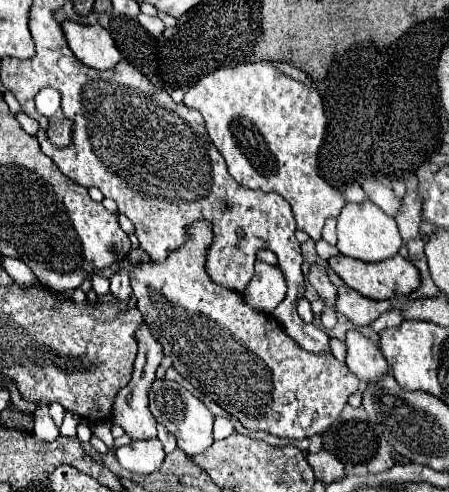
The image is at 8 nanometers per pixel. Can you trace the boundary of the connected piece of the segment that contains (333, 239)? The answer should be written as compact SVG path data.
M329 218L329 220L325 222L325 226L323 226L323 240L325 240L327 244L331 244L331 246L337 244L337 232L335 232L335 220L333 220L333 218Z

